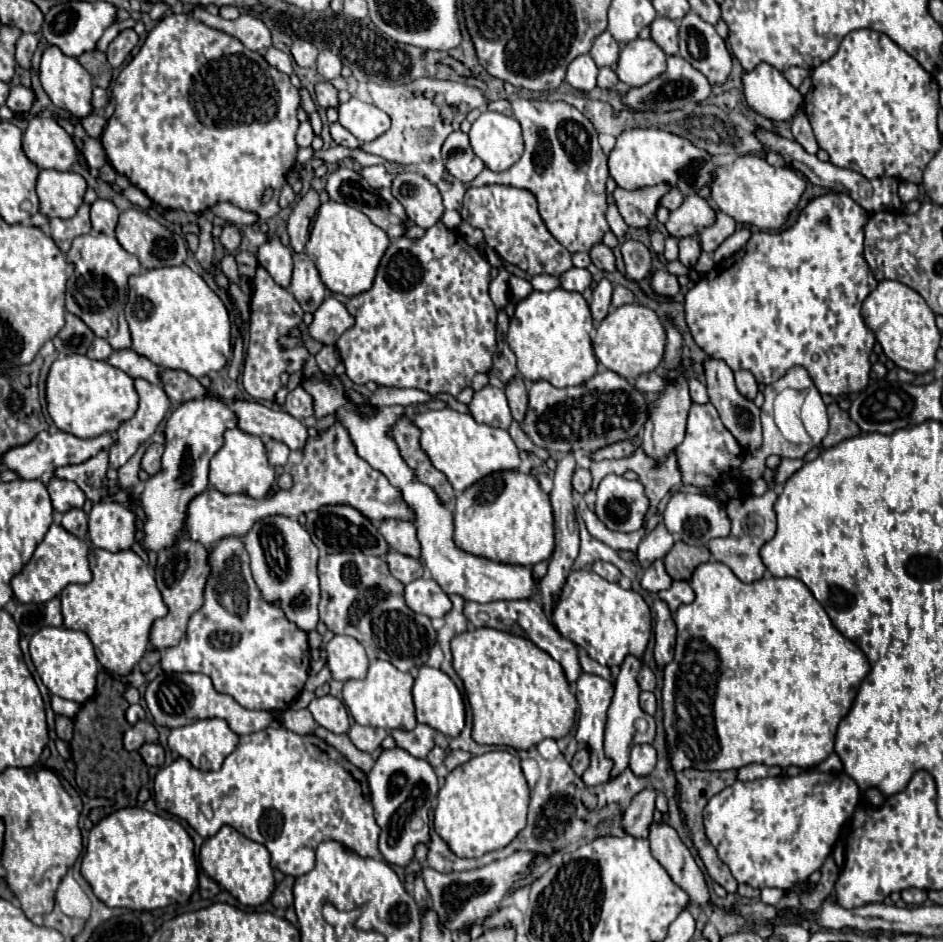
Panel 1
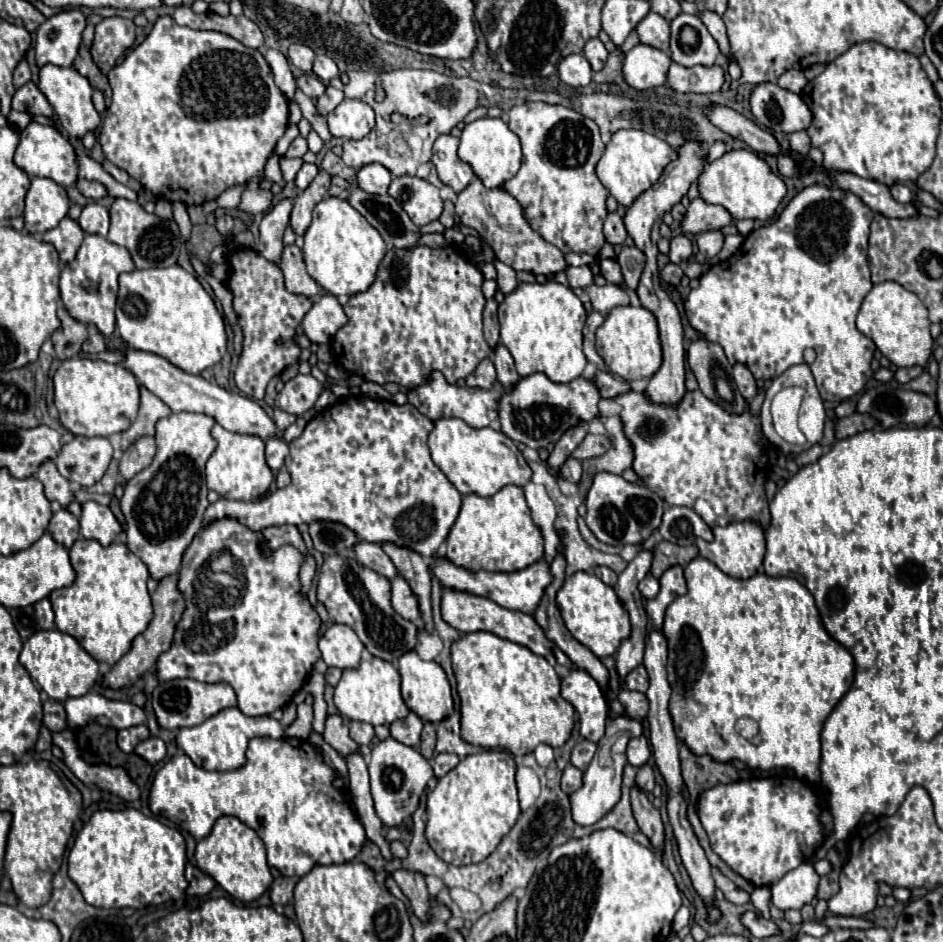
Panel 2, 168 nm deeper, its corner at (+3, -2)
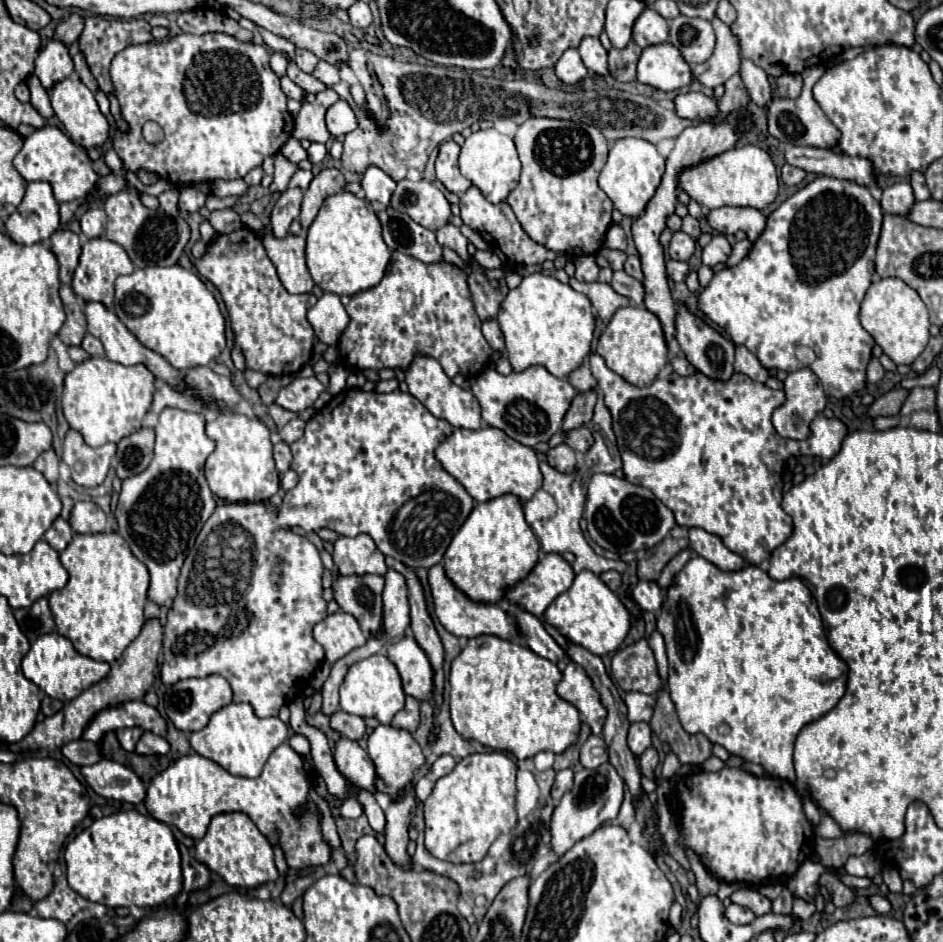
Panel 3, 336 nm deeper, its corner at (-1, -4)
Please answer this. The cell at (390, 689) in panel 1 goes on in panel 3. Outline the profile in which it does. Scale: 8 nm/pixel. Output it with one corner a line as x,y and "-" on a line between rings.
371,655
349,667
347,679
341,685
341,711
359,717
375,717
379,723
389,725
395,713
399,713
403,707
405,693
401,687
399,671
385,655

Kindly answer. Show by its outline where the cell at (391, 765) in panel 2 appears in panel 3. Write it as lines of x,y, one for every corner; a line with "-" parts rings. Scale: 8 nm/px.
379,725
371,735
369,735
369,747
367,747
367,753
369,757
373,759
375,763
375,773
377,773
377,779
375,779
375,787
379,793
385,793
389,795
393,801
397,801
403,791
411,785
413,781
413,775
415,775
415,769
421,769
425,765
425,755
423,755
423,749
419,747
419,743
411,737
409,731
399,731
399,729
393,729
391,725

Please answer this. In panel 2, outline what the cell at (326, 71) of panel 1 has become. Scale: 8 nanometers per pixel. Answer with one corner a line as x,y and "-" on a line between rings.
317,55
317,57
315,57
315,63
313,63
313,73
315,73
323,83
329,83
333,77
339,75
339,69
337,69
335,61
329,59
327,55

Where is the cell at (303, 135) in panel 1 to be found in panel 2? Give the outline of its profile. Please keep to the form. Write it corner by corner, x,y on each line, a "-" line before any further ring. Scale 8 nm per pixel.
297,137
287,149
287,157
303,157
305,153
307,153
307,141
303,137

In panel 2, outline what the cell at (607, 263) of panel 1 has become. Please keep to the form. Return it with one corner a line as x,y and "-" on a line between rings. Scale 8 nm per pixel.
601,259
601,273
603,277
613,283
613,285
623,285
623,273
621,273
621,267
617,261
613,259

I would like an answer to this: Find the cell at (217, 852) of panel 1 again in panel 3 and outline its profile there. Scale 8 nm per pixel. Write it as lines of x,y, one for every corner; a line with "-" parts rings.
221,813
211,819
207,835
195,845
195,859
221,875
231,887
257,889
265,883
277,881
279,873
273,861
271,843
261,835
255,823
245,813

